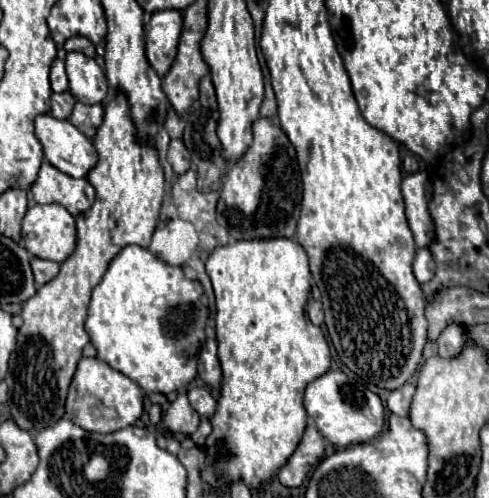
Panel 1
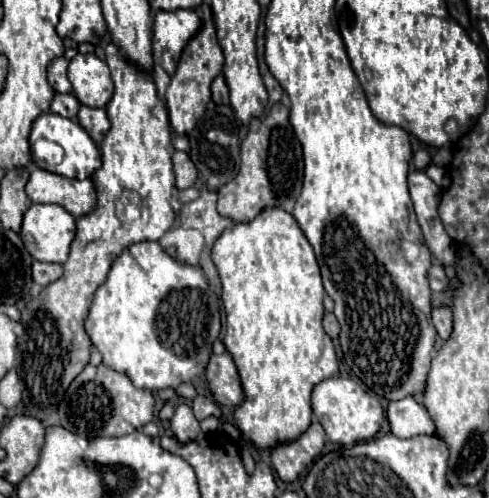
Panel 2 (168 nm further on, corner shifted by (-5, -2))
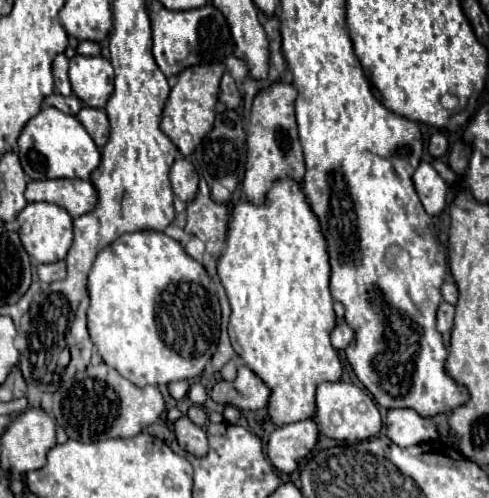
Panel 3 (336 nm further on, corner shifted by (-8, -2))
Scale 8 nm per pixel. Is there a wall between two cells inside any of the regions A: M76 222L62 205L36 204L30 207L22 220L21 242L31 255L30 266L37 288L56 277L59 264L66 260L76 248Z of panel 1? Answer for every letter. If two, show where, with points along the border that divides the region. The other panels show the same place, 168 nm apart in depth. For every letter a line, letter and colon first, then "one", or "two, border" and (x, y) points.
A: two, border (31, 256), (48, 258), (59, 263)

